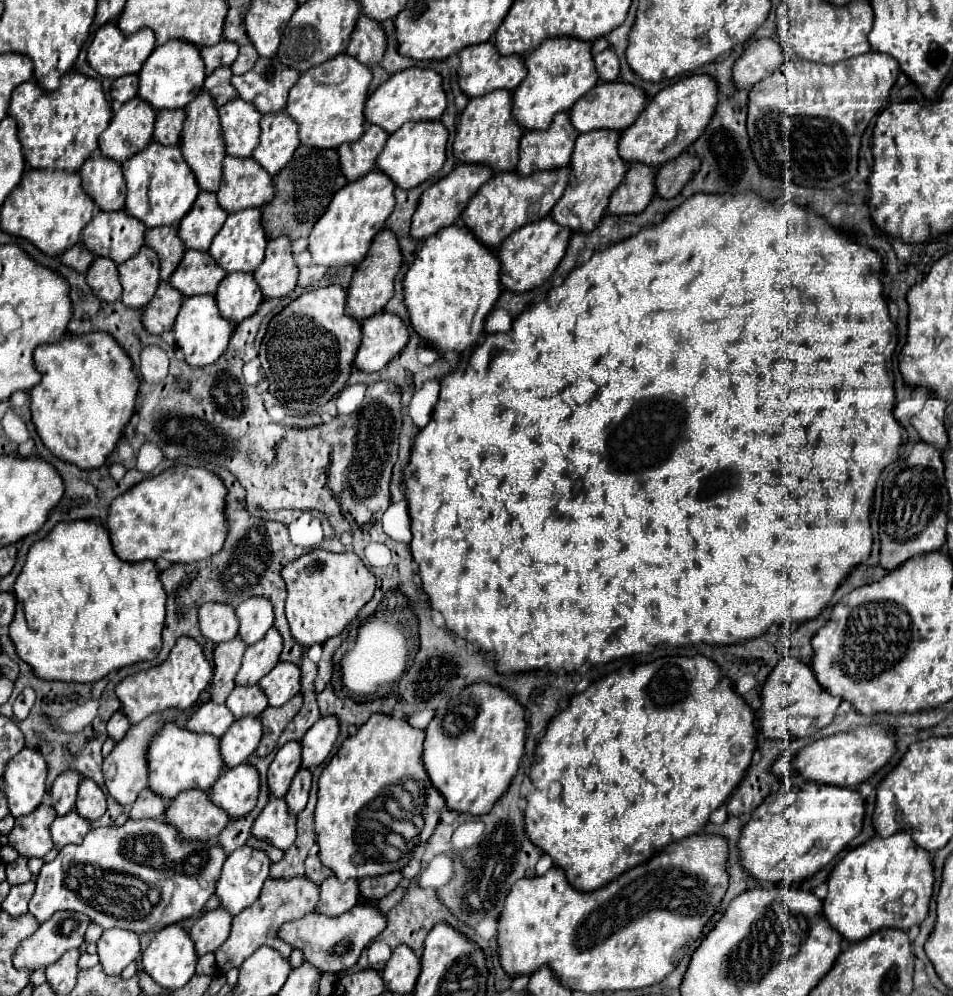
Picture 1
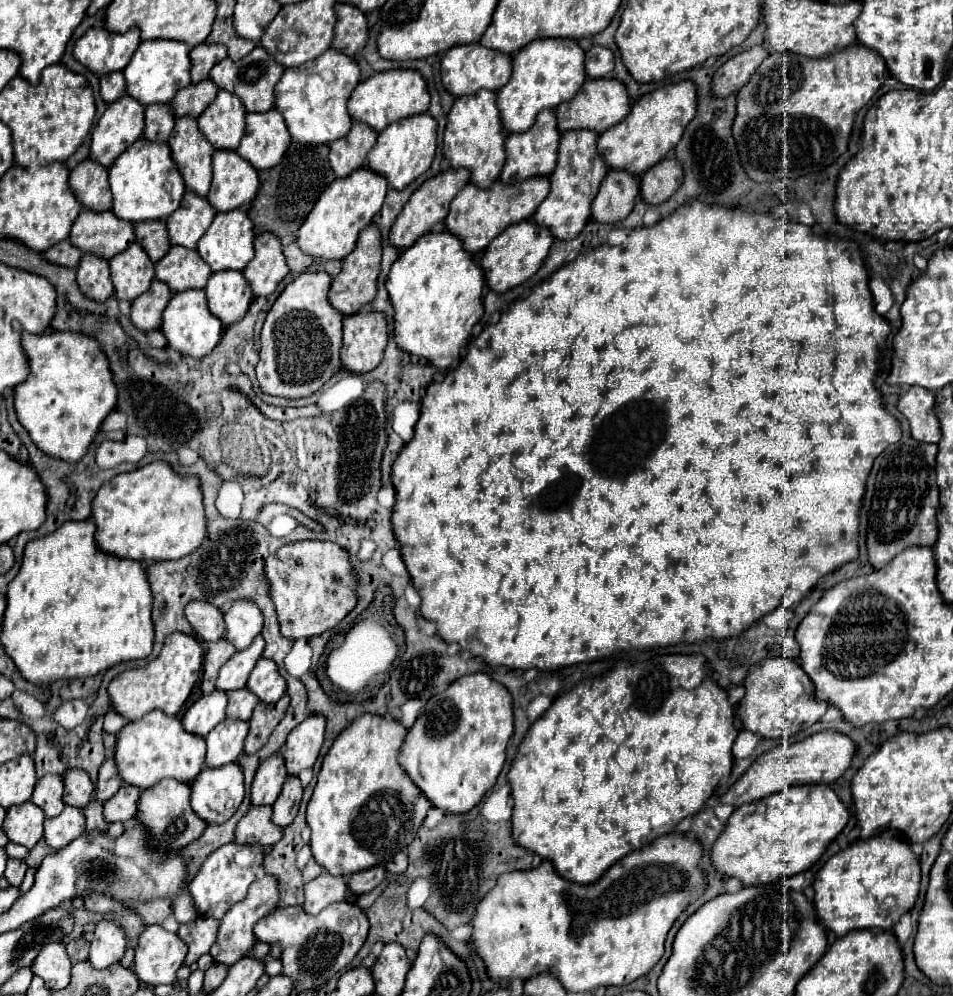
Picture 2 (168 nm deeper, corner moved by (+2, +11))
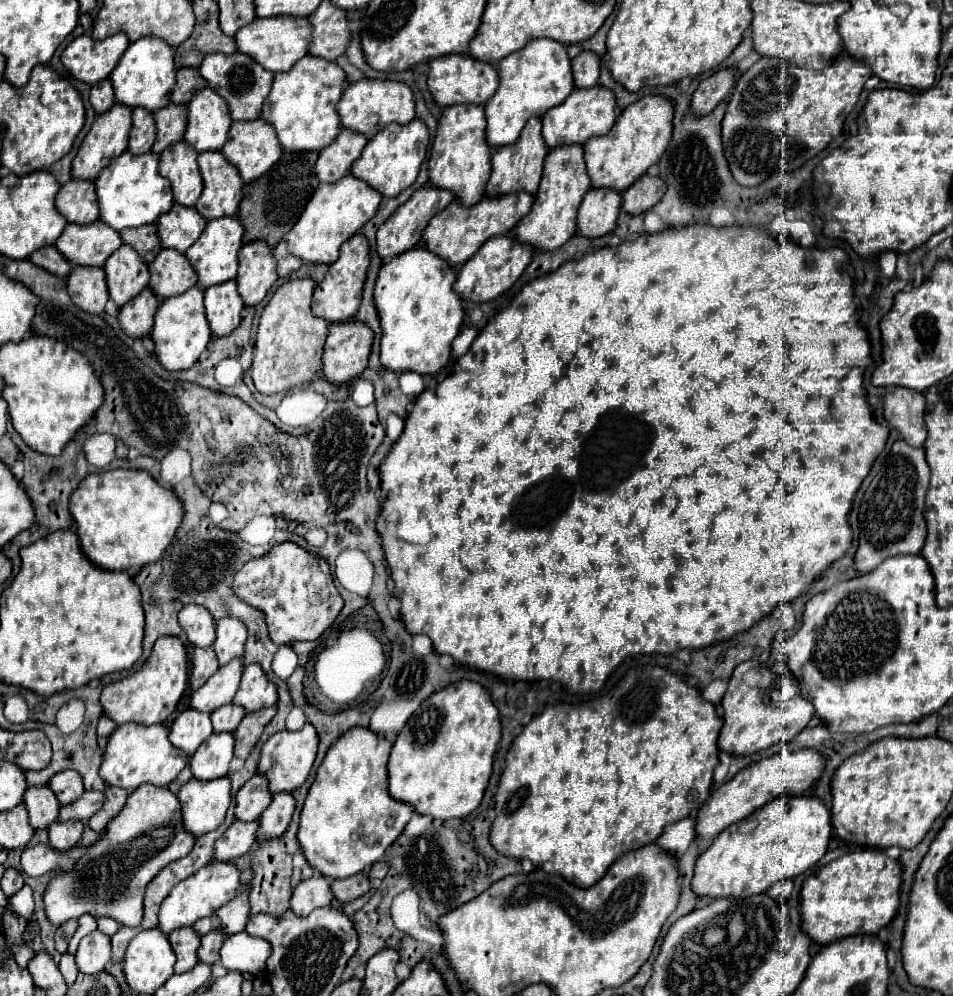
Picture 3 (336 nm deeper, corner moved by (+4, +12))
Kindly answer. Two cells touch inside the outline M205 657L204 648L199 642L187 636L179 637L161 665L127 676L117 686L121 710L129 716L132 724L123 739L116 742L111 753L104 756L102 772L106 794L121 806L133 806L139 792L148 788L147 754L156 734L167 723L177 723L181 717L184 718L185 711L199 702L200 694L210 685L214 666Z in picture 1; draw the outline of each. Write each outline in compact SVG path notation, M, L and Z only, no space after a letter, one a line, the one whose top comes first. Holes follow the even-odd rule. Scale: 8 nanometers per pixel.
M187 636L179 637L161 665L121 680L116 694L121 701L121 710L129 716L130 723L135 725L150 715L163 713L166 709L176 708L185 712L199 702L200 694L210 685L214 674L214 666L205 657L204 648L199 642Z
M172 708L166 709L163 713L150 715L150 717L146 717L144 721L140 721L135 725L131 724L123 739L116 742L109 755L104 756L102 772L106 786L106 794L113 797L117 803L120 803L125 808L133 806L133 802L139 796L139 792L148 788L149 766L147 754L149 754L149 747L154 737L156 734L159 734L160 729L167 725L167 723L177 723L185 715L185 712Z

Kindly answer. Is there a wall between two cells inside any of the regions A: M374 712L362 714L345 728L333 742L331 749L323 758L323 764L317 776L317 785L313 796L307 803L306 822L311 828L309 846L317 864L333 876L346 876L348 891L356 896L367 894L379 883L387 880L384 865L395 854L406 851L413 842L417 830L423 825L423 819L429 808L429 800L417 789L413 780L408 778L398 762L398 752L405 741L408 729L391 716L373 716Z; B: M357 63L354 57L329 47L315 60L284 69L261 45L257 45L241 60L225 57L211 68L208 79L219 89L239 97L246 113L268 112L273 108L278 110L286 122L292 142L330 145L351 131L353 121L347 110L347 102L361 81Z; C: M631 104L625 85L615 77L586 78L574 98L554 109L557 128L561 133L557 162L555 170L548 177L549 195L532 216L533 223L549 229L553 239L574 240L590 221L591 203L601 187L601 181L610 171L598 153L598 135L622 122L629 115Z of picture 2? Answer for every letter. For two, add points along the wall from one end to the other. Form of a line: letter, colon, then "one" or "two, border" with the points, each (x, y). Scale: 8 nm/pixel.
A: two, border (383, 865), (374, 865), (367, 869), (361, 869), (347, 877)
B: two, border (284, 69), (273, 88), (274, 107)
C: two, border (561, 133), (570, 129), (591, 129), (598, 134)

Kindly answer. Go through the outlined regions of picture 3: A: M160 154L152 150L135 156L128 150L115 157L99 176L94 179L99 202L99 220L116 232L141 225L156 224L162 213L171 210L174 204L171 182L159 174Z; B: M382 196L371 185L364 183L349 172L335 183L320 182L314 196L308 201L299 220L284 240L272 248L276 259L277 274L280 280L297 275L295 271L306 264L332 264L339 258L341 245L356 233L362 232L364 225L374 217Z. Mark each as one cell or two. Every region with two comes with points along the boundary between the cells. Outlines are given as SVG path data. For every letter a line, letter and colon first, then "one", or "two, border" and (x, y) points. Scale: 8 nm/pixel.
A: one
B: two, border (284, 240), (287, 249), (305, 264)

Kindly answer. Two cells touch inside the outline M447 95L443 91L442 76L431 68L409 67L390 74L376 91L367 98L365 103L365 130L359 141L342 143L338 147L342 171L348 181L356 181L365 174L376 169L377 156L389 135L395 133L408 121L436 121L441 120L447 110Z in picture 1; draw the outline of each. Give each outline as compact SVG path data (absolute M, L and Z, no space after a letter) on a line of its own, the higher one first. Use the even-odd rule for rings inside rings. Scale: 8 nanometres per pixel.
M409 67L390 74L388 79L370 94L365 103L364 114L366 122L383 127L388 135L391 135L408 121L441 120L447 104L442 76L436 70Z
M366 122L364 127L363 136L359 141L342 143L338 147L342 171L349 182L356 181L376 169L377 156L389 138L387 131L379 125Z

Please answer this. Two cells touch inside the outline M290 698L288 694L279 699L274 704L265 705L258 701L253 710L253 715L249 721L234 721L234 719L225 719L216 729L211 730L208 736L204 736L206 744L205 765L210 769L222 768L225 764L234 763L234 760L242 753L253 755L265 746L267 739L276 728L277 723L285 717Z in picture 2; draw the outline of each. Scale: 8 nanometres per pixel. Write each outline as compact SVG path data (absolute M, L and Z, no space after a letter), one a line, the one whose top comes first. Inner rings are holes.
M286 693L274 704L265 705L258 701L253 710L253 715L248 721L249 733L246 734L244 743L245 754L253 755L265 746L277 723L285 717L289 703L290 698Z
M225 719L216 729L204 736L206 744L205 765L210 769L222 768L234 763L244 753L246 734L249 733L248 721Z

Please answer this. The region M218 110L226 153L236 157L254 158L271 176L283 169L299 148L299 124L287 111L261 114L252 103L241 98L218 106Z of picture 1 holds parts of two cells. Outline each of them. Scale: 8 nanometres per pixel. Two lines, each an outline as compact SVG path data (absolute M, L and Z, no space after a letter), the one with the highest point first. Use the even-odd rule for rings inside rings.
M241 98L218 106L226 153L242 158L252 158L259 146L261 118L256 107Z
M287 111L264 113L260 143L253 151L252 158L260 162L271 176L275 176L291 161L299 145L299 124Z

